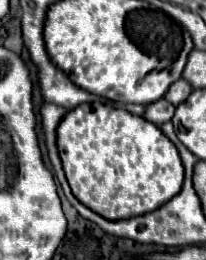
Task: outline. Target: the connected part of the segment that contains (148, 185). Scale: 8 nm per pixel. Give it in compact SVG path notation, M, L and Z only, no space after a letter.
M100 100L76 106L64 116L58 126L58 150L72 194L106 220L154 212L174 198L184 182L180 154L156 124Z

